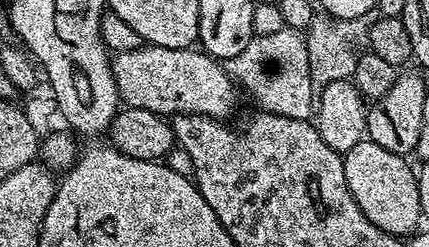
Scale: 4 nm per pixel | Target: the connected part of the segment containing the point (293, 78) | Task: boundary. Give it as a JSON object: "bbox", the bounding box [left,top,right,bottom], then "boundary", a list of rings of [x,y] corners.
{"bbox":[225,28,316,121],"boundary":[[[284,28],[276,31],[276,35],[255,36],[240,55],[225,62],[225,67],[235,82],[262,104],[259,106],[265,112],[301,121],[310,121],[315,116],[316,86],[308,71],[306,38],[299,30]]]}

